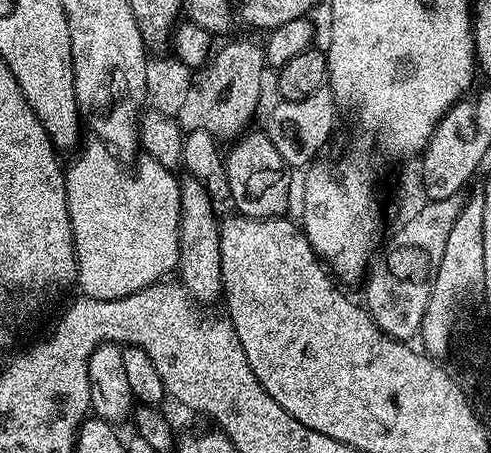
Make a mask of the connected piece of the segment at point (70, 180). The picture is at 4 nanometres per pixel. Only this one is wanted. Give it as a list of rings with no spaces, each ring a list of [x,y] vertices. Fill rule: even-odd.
[[[95,137],[85,138],[72,157],[72,164],[67,164],[64,173],[64,184],[76,246],[76,279],[84,290],[81,292],[89,299],[121,299],[130,293],[138,293],[141,287],[149,287],[171,276],[168,274],[177,270],[180,261],[181,180],[175,179],[169,168],[147,157],[137,158],[136,168],[127,171],[122,160]],[[136,254],[140,254],[144,262],[145,271],[141,279],[140,259]]]

